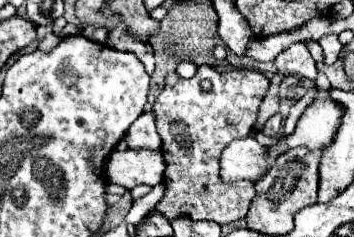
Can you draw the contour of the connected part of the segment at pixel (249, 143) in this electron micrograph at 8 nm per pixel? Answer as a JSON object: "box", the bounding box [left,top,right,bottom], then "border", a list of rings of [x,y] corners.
{"box":[221,136,269,182],"border":[[[251,136],[231,142],[221,154],[223,182],[235,182],[235,180],[257,182],[267,168],[269,168],[267,148],[263,148]]]}

